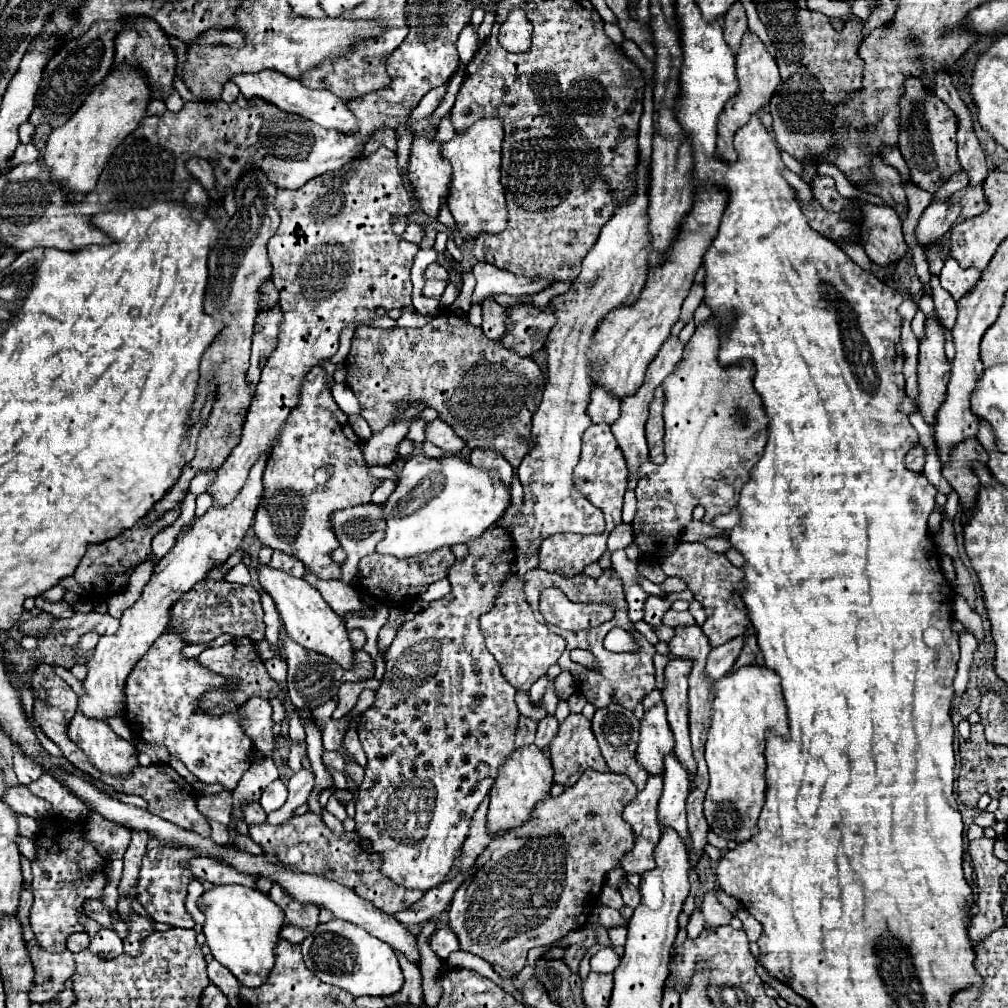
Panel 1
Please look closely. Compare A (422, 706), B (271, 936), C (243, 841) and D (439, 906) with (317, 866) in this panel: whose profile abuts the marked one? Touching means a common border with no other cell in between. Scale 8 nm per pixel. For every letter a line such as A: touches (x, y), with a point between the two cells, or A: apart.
A: touches (380, 863)
B: apart
C: touches (257, 843)
D: touches (410, 905)

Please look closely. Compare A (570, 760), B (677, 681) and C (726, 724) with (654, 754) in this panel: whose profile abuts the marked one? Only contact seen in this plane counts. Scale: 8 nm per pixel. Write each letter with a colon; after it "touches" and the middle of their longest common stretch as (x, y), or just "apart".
A: apart
B: touches (669, 726)
C: apart

